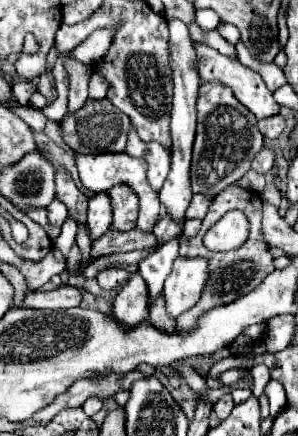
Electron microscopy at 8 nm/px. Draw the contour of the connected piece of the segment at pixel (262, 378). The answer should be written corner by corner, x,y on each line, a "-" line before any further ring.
256,364
251,368
251,375
253,378
252,393
259,399
270,380
270,369
265,364

